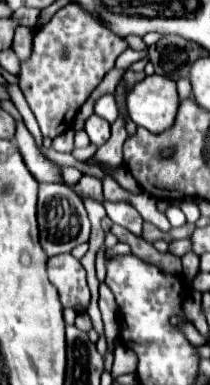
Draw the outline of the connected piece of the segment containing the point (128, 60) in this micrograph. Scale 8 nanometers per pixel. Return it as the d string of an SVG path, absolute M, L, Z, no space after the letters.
M126 49L118 59L116 59L116 67L120 67L120 69L128 69L134 61L140 61L140 59L144 59L148 55L148 51L144 49L144 51L134 51L134 49Z

